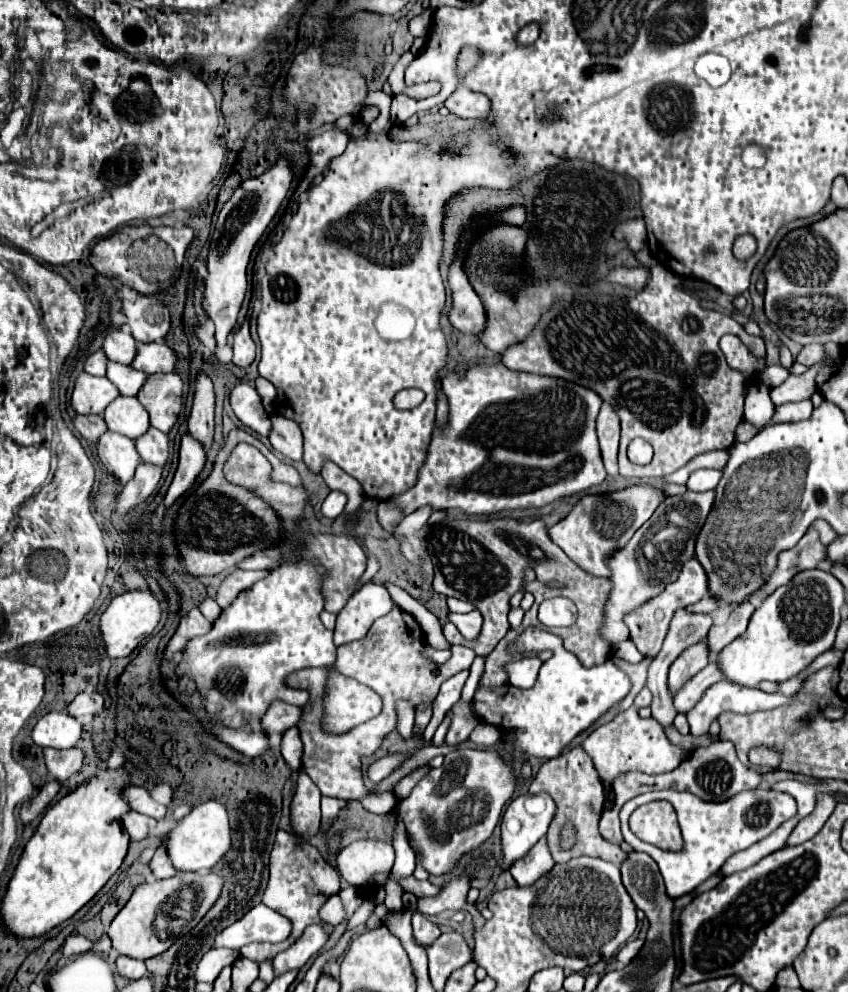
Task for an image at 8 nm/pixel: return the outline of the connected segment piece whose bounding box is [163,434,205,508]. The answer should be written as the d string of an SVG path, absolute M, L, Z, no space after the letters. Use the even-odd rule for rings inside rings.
M185 434L181 438L179 466L177 466L175 478L167 490L167 496L163 500L167 508L171 508L177 502L177 498L181 498L195 484L203 466L205 466L205 450L201 448L201 444L197 444L197 440L193 440L189 434Z

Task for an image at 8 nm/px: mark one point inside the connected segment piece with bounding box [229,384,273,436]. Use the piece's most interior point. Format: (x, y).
(245, 401)

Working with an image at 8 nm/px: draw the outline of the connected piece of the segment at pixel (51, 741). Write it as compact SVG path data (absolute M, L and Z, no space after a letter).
M49 712L33 728L33 740L41 748L73 748L81 732L83 726L67 712Z

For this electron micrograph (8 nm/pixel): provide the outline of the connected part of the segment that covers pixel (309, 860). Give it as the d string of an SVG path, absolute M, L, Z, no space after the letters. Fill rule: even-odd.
M279 830L277 838L275 838L275 846L271 852L271 862L269 862L269 884L267 884L267 892L263 894L263 904L281 912L285 918L291 920L293 924L293 932L285 942L279 944L269 944L269 942L261 942L261 944L247 944L241 954L249 956L251 960L255 960L255 964L261 964L265 960L275 958L279 952L287 950L291 944L295 944L295 940L303 934L303 930L311 924L319 924L329 936L333 934L333 926L327 924L325 920L321 920L319 910L321 906L339 892L339 874L335 872L335 868L329 866L329 862L325 860L325 856L311 844L301 842L295 834L287 832L287 830Z

